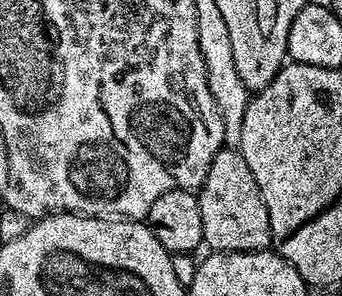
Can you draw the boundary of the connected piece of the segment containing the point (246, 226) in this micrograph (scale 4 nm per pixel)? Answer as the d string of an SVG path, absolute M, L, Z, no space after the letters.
M222 149L212 158L206 181L198 188L198 196L202 213L203 242L212 246L209 248L213 252L266 251L272 247L272 230L264 198L258 189L258 181L254 181L254 173L250 173L250 165L246 165L246 157L242 157L239 149Z

